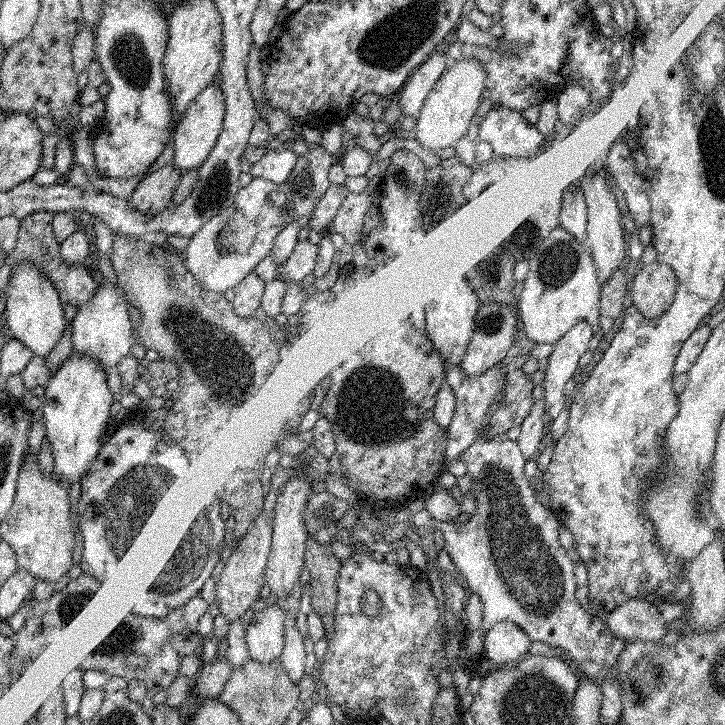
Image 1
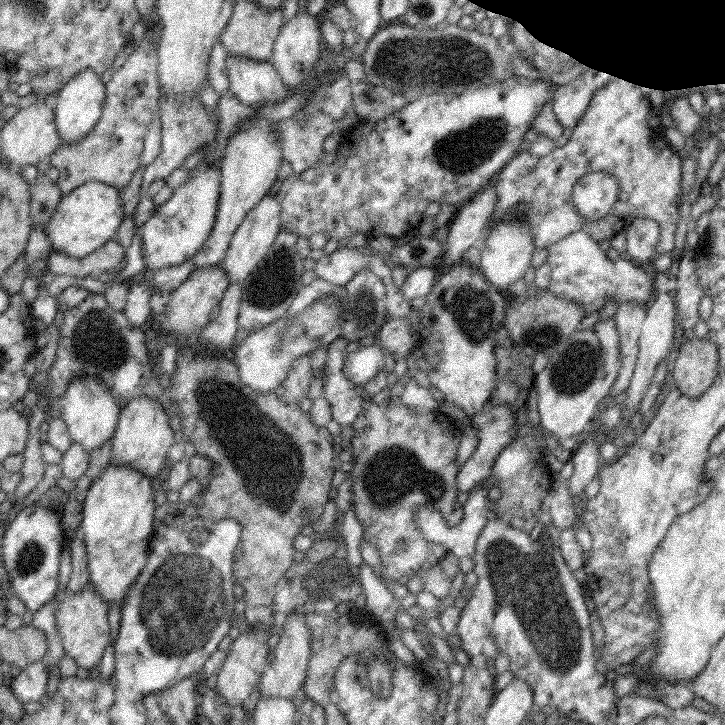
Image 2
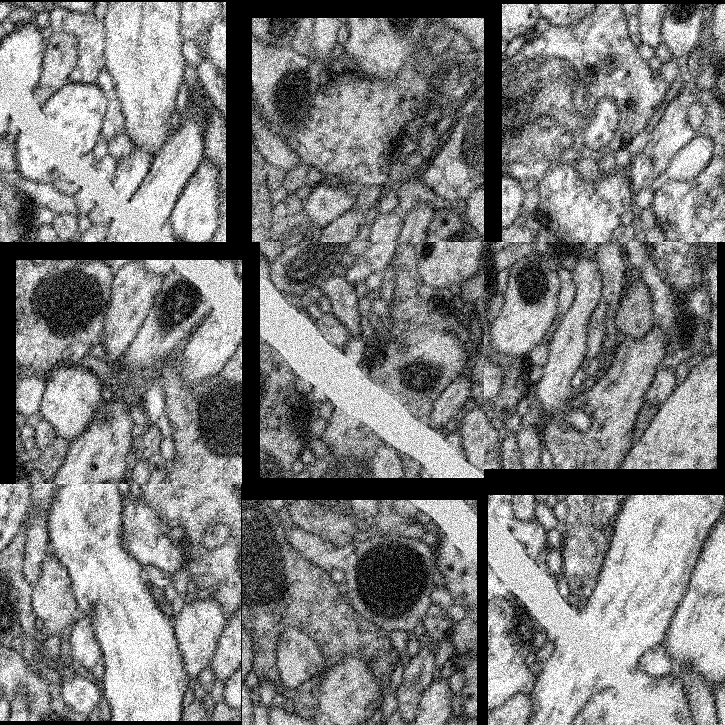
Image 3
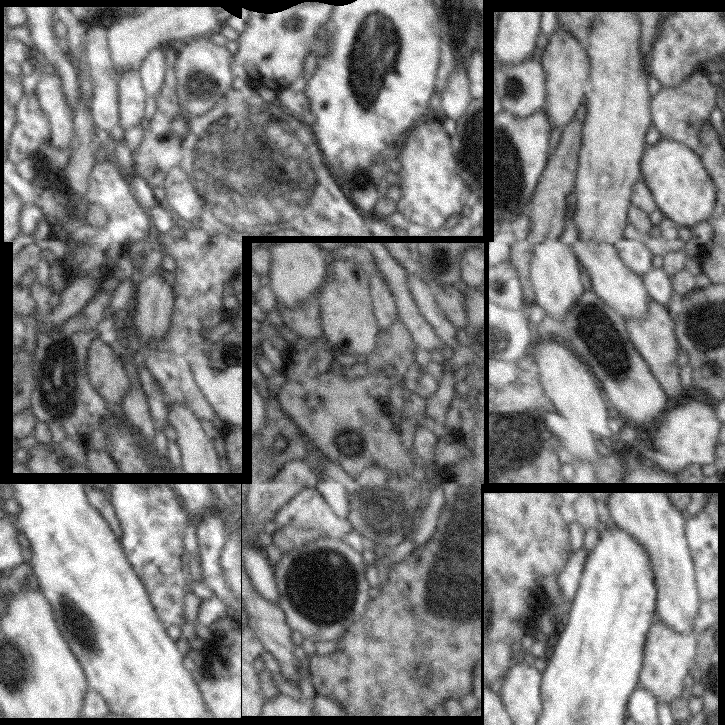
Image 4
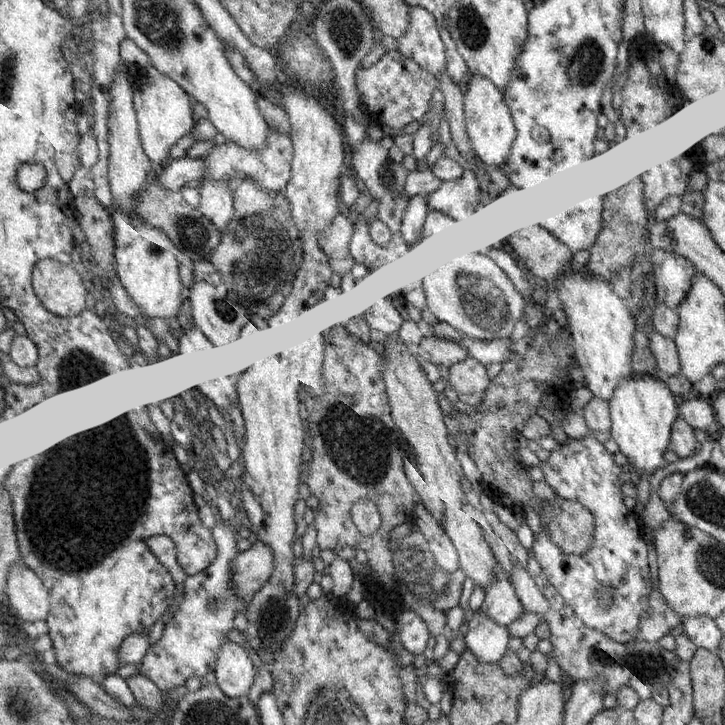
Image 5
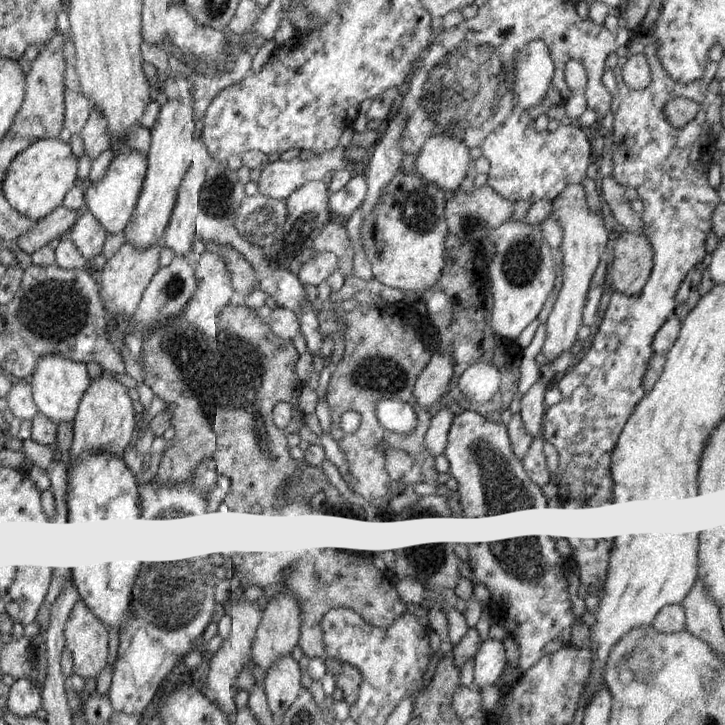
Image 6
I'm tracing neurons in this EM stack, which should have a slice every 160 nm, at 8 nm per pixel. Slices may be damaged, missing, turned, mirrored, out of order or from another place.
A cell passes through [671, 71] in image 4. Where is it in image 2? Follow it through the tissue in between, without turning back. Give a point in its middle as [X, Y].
[57, 18]

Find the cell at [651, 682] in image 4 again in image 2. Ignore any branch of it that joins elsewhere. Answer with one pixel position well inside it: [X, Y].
[82, 618]

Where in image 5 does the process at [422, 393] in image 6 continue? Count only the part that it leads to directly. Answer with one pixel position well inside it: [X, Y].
[218, 315]

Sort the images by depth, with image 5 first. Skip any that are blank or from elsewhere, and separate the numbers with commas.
5, 1, 2, 6, 3, 4

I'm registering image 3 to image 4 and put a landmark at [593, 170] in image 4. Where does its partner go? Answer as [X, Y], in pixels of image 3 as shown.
[168, 102]

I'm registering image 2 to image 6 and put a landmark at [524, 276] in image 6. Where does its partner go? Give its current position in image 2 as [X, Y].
[567, 399]

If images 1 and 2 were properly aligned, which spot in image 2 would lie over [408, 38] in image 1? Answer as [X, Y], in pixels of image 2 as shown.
[482, 145]

